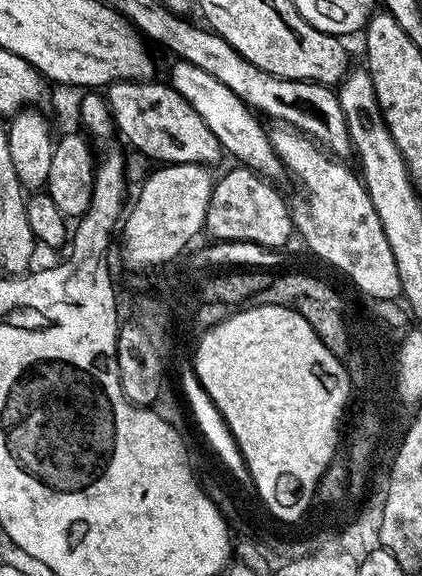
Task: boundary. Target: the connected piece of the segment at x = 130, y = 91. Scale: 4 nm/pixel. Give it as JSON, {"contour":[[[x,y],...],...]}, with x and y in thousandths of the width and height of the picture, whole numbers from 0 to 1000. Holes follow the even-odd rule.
{"contour":[[[374,141],[351,142],[268,142],[251,151],[263,196],[280,207],[277,219],[291,233],[348,274],[370,274],[377,285],[453,285],[500,292],[507,281],[533,274],[528,252],[495,229],[486,208],[457,194],[448,174],[422,163],[400,146],[374,149]],[[310,168],[310,184],[320,200],[310,207],[291,205],[301,191],[291,186],[291,170]],[[291,205],[291,207],[282,207]]]}

